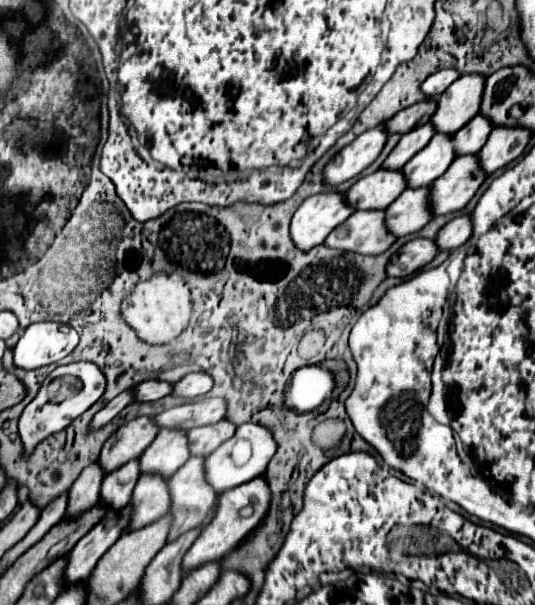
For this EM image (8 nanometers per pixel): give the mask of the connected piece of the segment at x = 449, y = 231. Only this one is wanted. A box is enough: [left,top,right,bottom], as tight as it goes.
[437,214,473,250]

